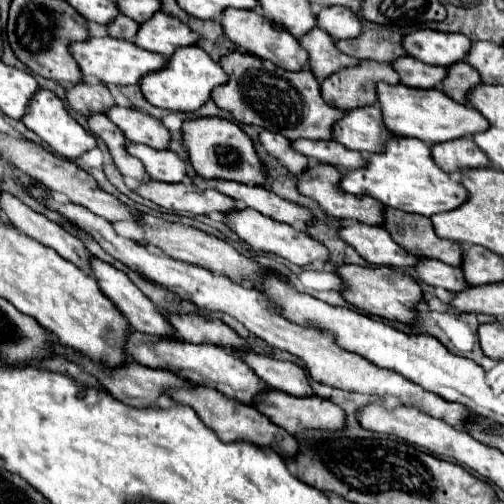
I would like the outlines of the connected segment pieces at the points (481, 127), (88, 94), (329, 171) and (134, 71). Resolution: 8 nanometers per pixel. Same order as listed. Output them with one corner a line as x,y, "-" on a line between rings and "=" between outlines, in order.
380,82
378,86
378,102
382,106
384,114
384,124
396,132
398,136
408,136
408,138
420,138
422,142
428,144
440,144
464,136
474,136
478,132
488,130
488,120
478,114
472,106
464,106
454,102
450,96
446,96
442,90
432,88
432,90
416,90
408,88
404,84
390,86
386,82
=
80,82
68,90
68,102
76,112
86,118
92,114
104,114
108,108
116,106
110,90
104,84
92,86
86,82
=
318,164
318,166
312,166
310,170
306,170
298,178
298,190
304,196
314,198
322,206
322,210
326,210
334,218
354,218
362,224
382,226
384,224
384,206
382,206
382,202
376,202
374,198
368,198
368,196
354,196
354,194
348,194
348,192
340,190
340,186
338,186
340,178
342,178
342,172
336,166
=
90,38
86,42
74,42
72,44
72,54
76,62
80,64
80,70
84,76
96,76
104,84
116,84
116,86
126,86
126,84
140,84
140,80
150,74
166,68
166,58
148,52
140,46
134,46
134,42
128,40
116,40
116,38

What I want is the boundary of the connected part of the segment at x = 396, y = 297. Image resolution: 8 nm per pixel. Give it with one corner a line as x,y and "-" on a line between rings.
352,264
340,266
338,276
344,282
344,298
356,308
402,324
416,322
416,306
422,302
422,288
412,276
406,276
390,266
370,268
370,266
352,266

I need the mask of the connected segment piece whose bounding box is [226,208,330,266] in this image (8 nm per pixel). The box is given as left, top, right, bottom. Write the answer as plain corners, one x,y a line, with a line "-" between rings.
246,208
246,210
232,212
232,214
226,214
226,220
228,220
228,228
234,230
254,250
276,254
280,258
290,260
296,266
308,266
312,262
328,262
330,260
330,252
326,250
326,246
320,244
318,240
310,238
304,230
288,226
288,224
282,224
282,222
278,224
276,220
272,220
268,216
262,216
256,210
248,210

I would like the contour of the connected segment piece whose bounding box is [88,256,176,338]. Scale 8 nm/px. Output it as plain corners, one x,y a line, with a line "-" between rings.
90,256
88,264
90,264
90,274
96,278
102,294
126,316
128,324
134,330
140,330
140,332
146,332
152,336
160,336
160,338
176,338
176,334
172,334
172,326
168,326
168,320
164,318
164,314
148,298
144,298
144,294
140,294
140,290
130,282
130,278
124,272
116,270
112,264
98,260
96,256

